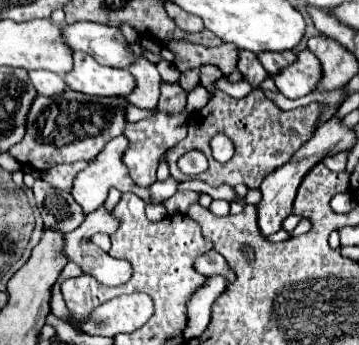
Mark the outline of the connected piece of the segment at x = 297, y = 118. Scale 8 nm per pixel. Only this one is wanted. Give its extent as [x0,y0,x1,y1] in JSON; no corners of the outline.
[161,89,323,187]

